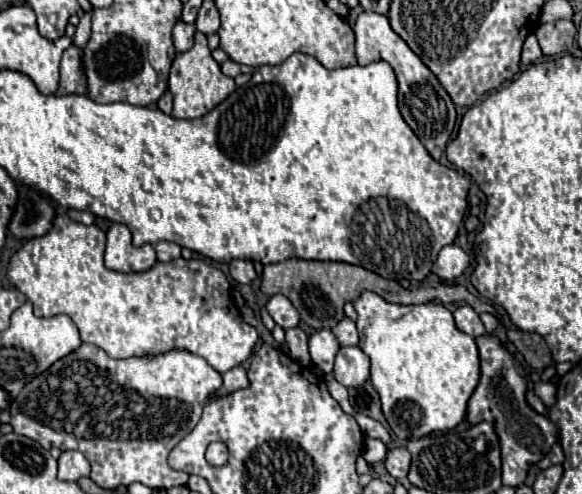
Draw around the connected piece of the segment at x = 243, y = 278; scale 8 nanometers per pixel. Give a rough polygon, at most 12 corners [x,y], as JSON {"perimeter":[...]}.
{"perimeter":[[233,260],[229,274],[241,284],[257,276],[249,260]]}

